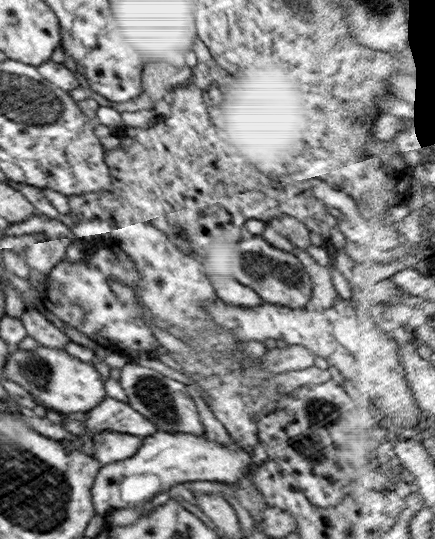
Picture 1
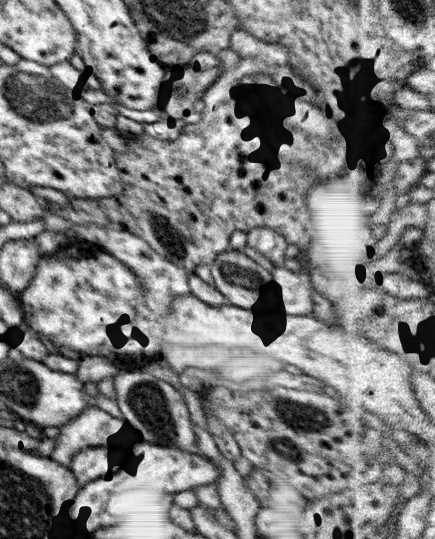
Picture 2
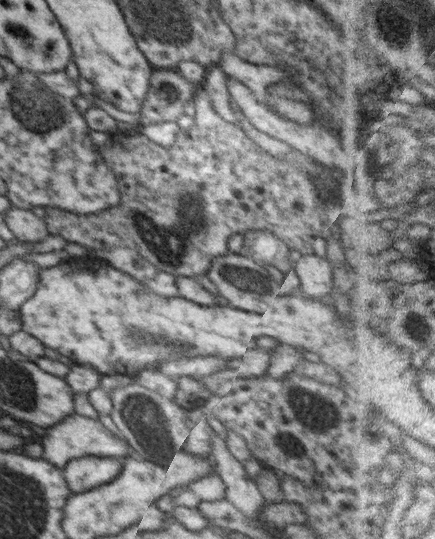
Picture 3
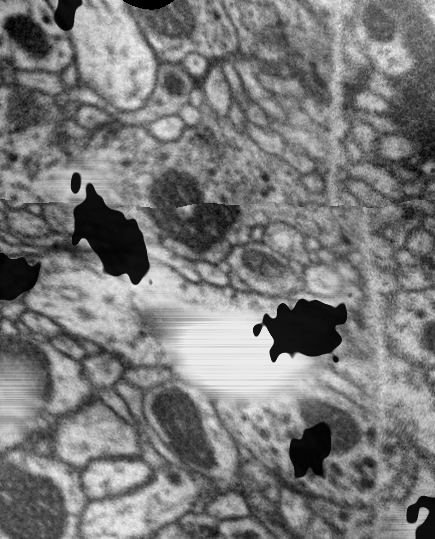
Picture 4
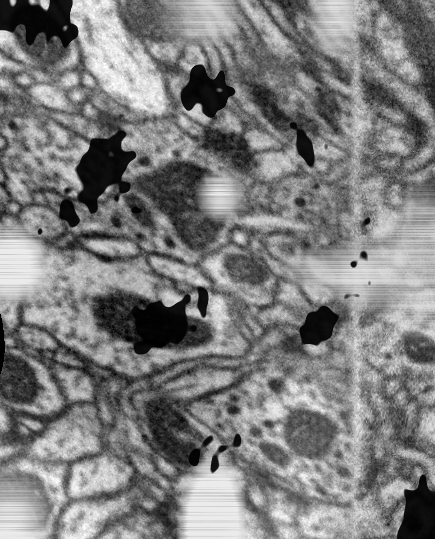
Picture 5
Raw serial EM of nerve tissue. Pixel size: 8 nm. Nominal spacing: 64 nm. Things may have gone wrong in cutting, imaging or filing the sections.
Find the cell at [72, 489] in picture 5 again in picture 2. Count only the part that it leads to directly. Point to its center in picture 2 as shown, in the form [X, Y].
[90, 466]

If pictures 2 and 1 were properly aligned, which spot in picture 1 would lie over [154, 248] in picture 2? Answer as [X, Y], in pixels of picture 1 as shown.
[169, 242]

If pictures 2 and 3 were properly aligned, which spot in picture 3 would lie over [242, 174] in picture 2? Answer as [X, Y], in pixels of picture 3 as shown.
[231, 178]

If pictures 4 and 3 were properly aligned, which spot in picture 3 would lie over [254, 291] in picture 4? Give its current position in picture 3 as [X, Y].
[239, 309]

